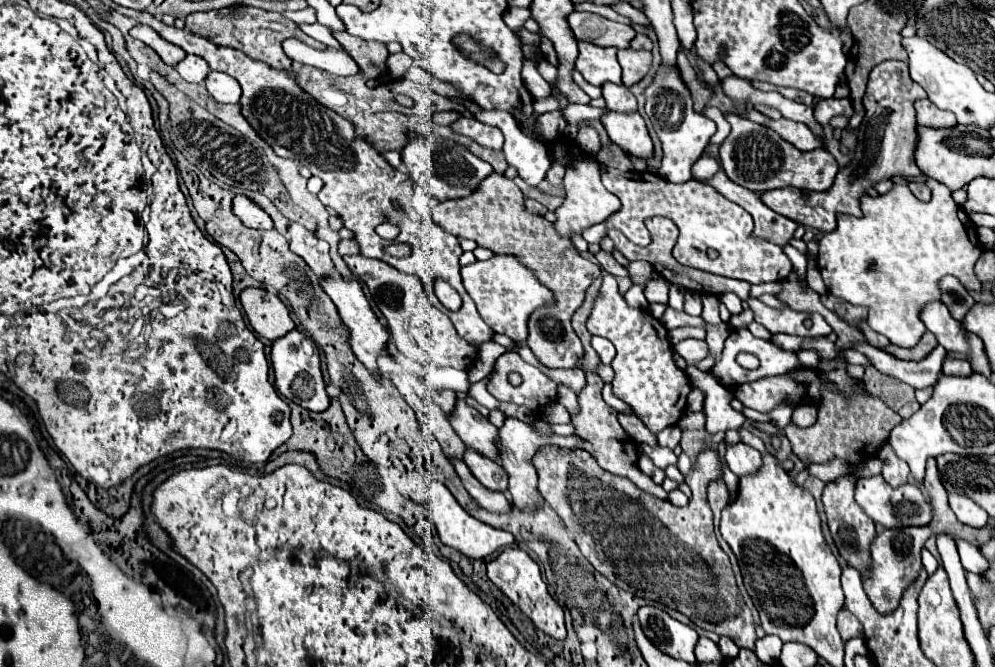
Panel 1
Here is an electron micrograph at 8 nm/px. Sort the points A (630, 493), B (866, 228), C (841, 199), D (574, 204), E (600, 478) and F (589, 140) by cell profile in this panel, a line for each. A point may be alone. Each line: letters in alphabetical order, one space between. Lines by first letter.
A E
B
C
D F

